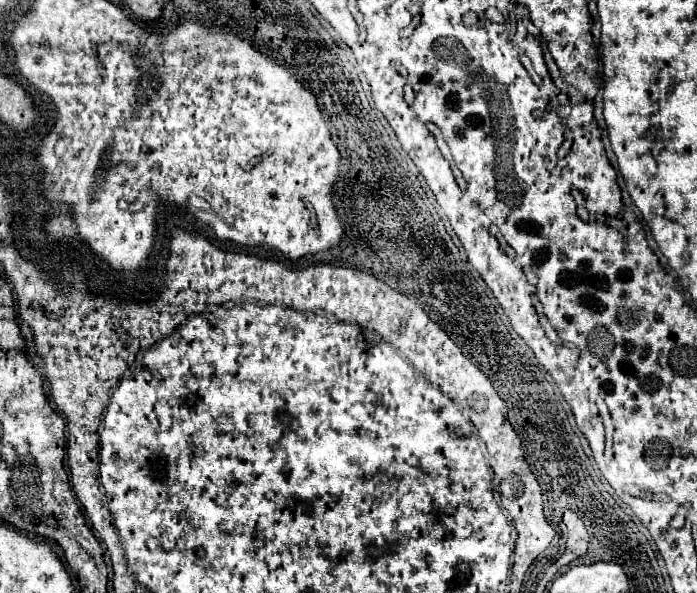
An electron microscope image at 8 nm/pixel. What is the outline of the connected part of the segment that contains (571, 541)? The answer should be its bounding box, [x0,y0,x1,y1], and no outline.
[562,512,588,556]

